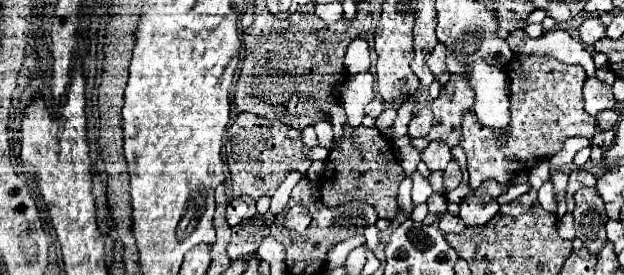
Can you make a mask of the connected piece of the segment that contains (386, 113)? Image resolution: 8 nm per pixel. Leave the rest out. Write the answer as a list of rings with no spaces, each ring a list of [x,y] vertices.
[[[386,105],[384,111],[382,111],[382,115],[376,119],[376,127],[378,127],[378,131],[384,133],[384,131],[394,123],[394,119],[396,119],[396,107]]]

